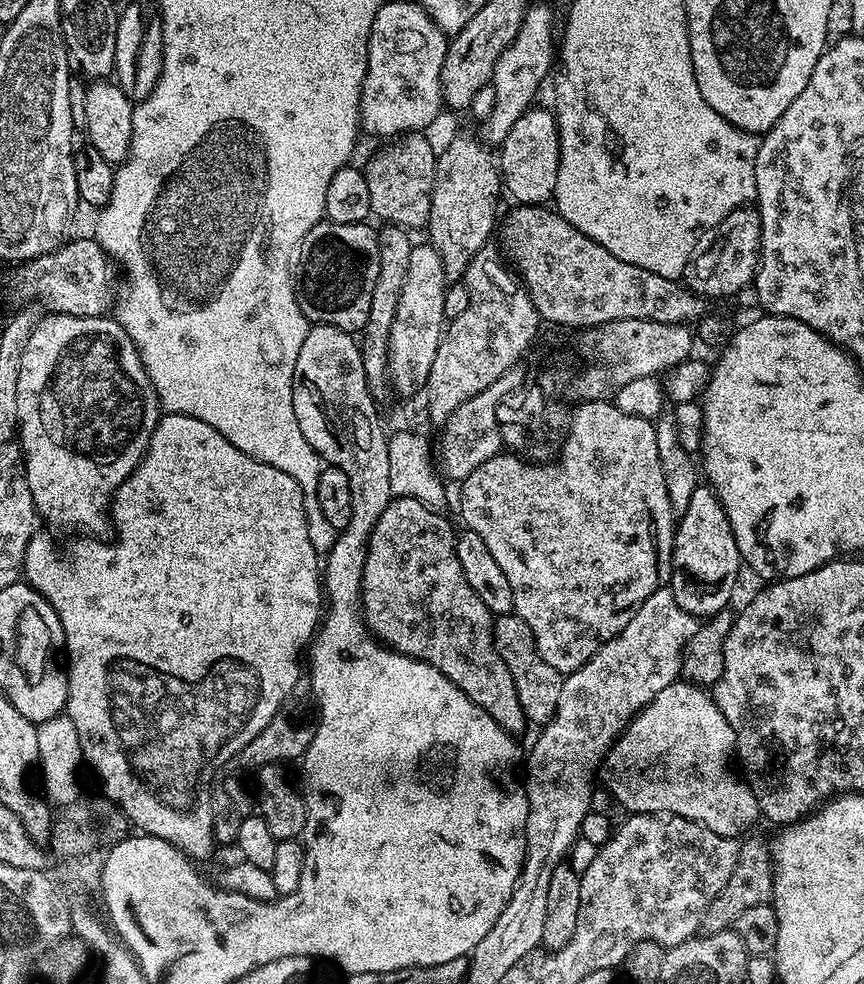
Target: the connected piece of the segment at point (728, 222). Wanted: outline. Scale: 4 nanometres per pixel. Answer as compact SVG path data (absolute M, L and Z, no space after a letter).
M737 210L725 216L720 221L720 227L715 233L716 241L708 249L697 251L687 273L686 284L697 296L735 297L740 288L746 287L755 277L760 254L758 228L748 221L747 211Z

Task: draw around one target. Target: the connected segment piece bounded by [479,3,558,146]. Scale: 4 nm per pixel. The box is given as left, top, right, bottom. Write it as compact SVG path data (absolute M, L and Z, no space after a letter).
M533 3L524 14L524 21L516 35L516 41L498 58L498 66L494 66L491 86L496 95L496 105L491 114L479 125L479 135L488 146L503 145L506 134L514 130L514 122L522 118L522 114L533 107L536 91L540 83L553 71L558 60L558 40L552 37L552 12L544 4Z

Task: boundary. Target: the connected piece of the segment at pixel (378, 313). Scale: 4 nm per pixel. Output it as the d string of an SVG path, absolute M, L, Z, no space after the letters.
M384 224L376 232L378 246L378 282L374 282L374 298L370 298L370 318L366 318L366 326L362 329L359 341L362 362L366 370L366 382L372 395L383 398L389 395L388 378L388 343L390 342L390 326L394 326L394 314L398 310L398 294L402 294L402 282L406 282L406 270L410 270L410 254L414 247L409 233L394 224Z

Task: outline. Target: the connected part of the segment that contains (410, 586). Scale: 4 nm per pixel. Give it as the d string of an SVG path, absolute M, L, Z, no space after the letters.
M400 496L392 499L386 510L382 510L382 518L374 522L374 530L368 535L362 566L360 610L364 623L369 633L393 652L426 662L450 678L450 682L454 682L462 694L482 706L482 710L486 710L494 722L512 734L515 728L525 727L526 724L524 711L514 690L514 678L510 678L510 670L506 670L506 662L502 662L492 640L493 614L482 598L474 594L470 582L466 582L466 574L462 574L462 562L458 562L456 553L457 533L452 532L451 522L443 515L443 511L421 504L412 497Z

